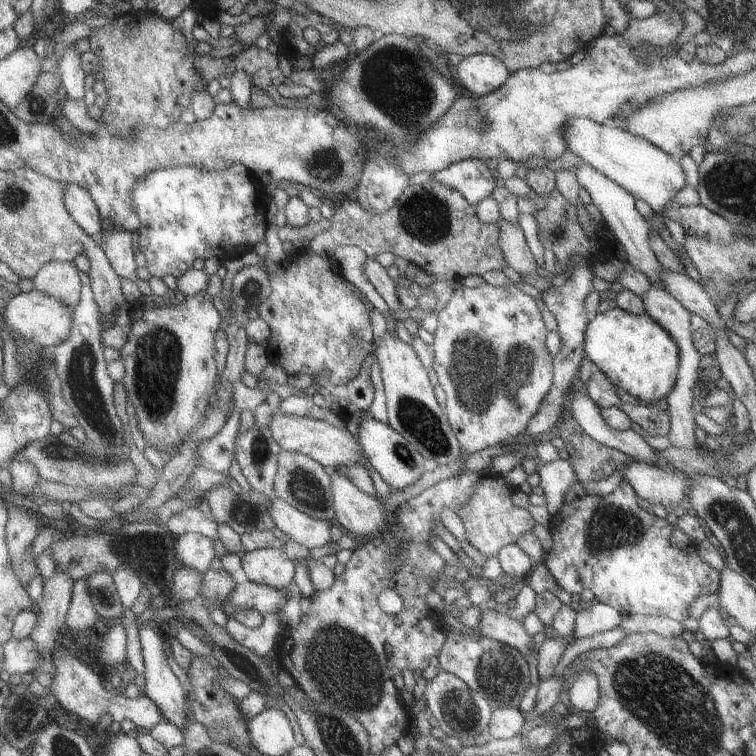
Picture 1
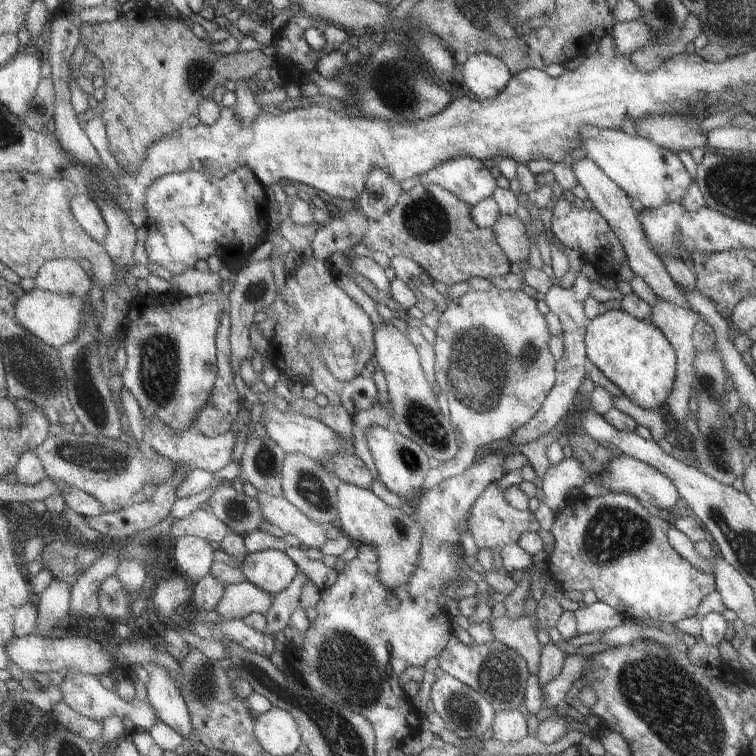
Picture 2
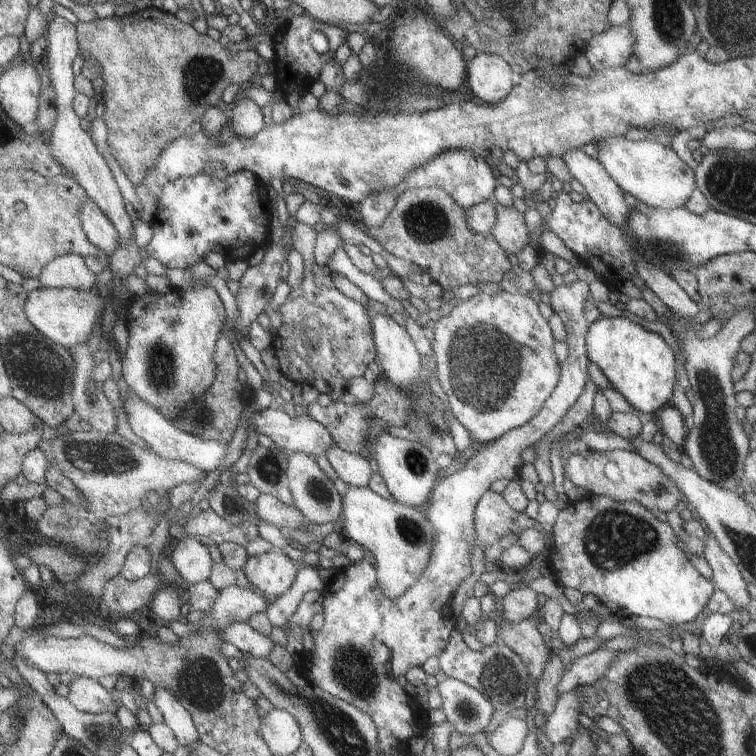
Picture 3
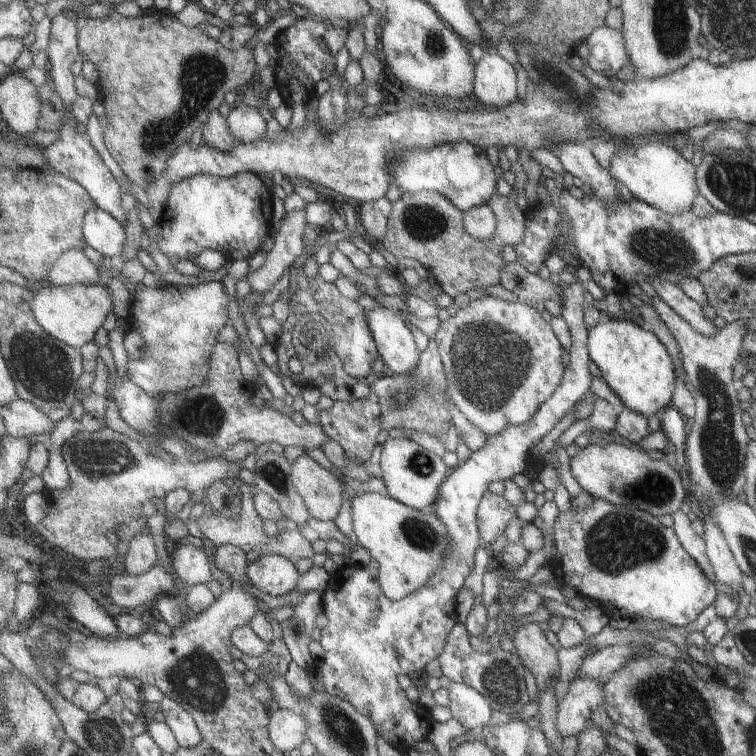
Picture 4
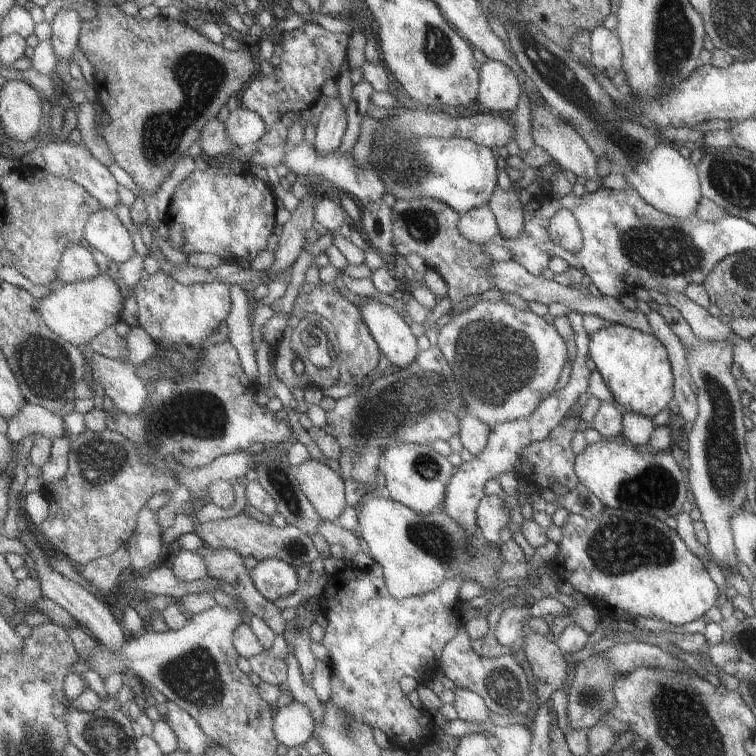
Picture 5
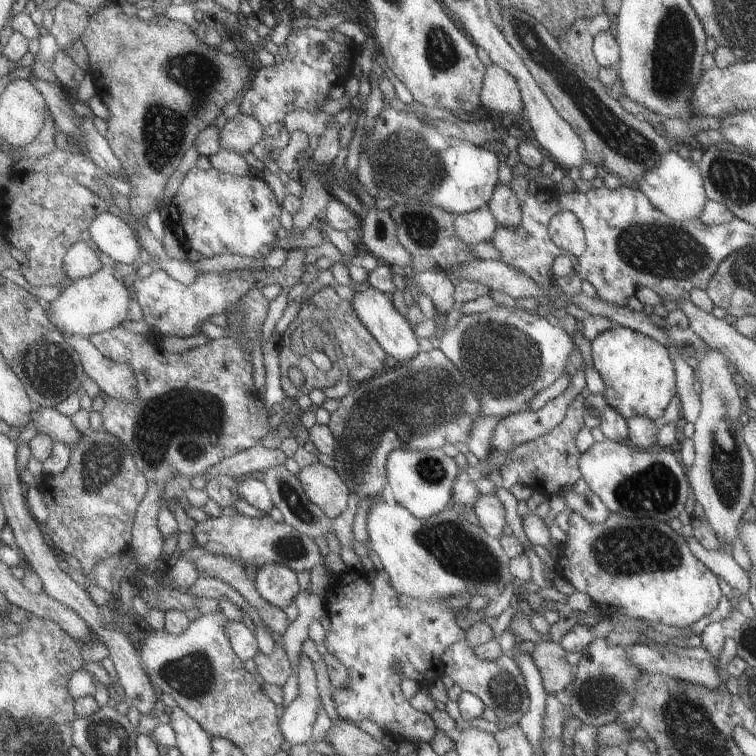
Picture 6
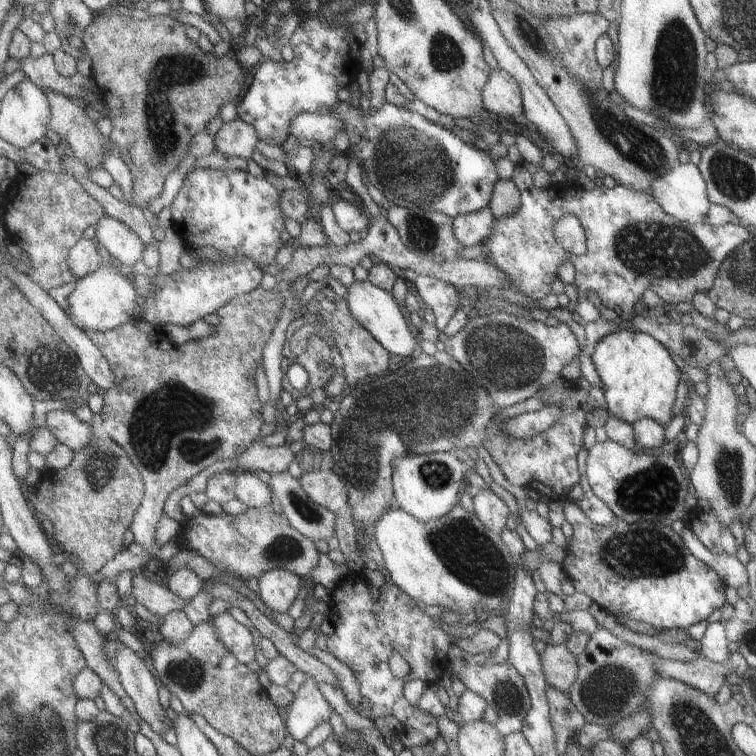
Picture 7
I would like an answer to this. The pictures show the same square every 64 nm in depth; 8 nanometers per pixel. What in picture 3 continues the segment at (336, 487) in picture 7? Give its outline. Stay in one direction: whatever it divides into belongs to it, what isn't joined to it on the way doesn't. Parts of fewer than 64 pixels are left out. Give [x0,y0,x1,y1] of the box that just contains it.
[285,453,341,524]

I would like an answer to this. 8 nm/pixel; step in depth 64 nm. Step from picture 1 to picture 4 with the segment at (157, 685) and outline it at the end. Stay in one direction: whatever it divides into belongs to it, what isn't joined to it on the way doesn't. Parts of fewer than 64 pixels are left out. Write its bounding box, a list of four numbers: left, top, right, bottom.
[156,696,203,748]

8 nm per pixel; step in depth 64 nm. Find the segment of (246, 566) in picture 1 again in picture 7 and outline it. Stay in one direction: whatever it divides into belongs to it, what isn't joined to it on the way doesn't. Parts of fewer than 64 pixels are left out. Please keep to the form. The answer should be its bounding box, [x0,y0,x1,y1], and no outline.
[256,568,299,614]

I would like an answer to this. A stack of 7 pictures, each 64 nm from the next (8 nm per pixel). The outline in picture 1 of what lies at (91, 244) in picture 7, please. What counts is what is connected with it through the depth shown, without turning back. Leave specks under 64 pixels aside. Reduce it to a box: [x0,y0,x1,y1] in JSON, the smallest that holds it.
[32,261,83,310]

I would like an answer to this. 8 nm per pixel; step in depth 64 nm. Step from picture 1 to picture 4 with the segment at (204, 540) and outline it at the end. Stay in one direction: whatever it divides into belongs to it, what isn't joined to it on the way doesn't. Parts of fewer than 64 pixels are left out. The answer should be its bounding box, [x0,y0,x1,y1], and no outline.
[170,544,213,585]

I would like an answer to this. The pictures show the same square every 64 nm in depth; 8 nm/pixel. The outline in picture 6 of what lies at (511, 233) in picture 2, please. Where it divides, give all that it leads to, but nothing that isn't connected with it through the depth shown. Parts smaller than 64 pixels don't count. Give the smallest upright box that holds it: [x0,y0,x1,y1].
[487,182,520,228]

